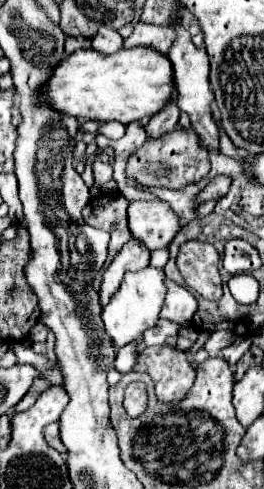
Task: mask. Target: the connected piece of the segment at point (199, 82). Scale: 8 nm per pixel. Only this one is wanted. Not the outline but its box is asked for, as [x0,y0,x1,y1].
[167,23,219,153]

